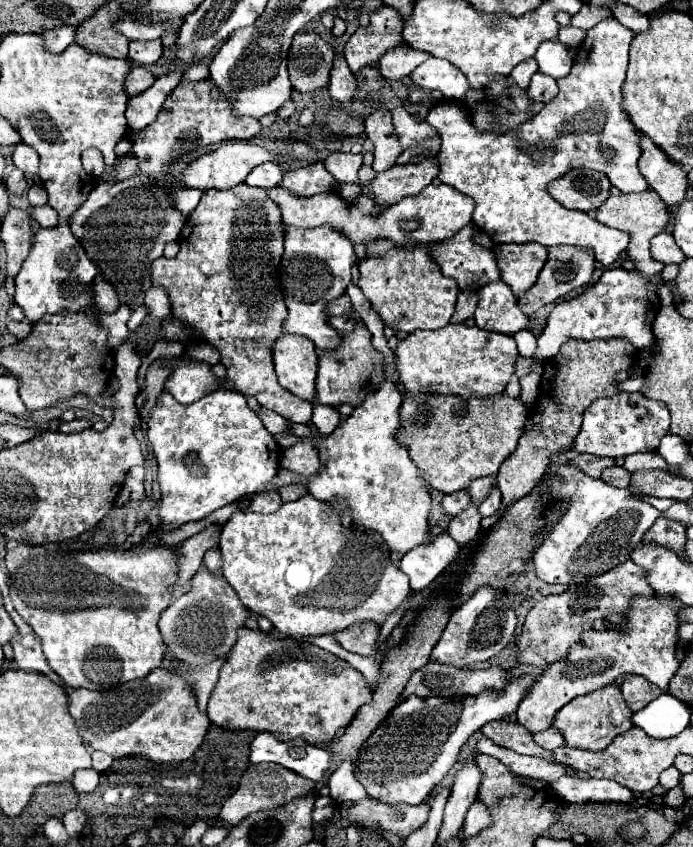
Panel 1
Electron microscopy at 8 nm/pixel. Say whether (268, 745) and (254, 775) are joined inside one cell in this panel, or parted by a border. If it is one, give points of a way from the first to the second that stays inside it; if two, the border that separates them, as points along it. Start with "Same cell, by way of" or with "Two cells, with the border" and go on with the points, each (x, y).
Two cells, with the border (251, 764), (275, 763), (282, 767), (287, 767), (290, 771), (306, 779), (311, 779), (316, 784)

